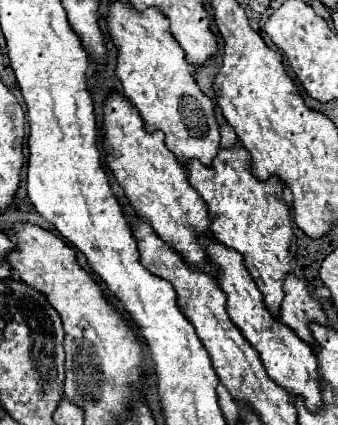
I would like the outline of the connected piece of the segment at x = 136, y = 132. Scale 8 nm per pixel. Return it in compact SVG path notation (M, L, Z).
M120 94L110 96L104 106L104 150L108 154L108 166L116 182L124 188L136 216L148 222L190 268L216 278L218 268L208 260L206 248L200 244L200 238L212 238L204 200L200 200L200 194L188 182L184 166L180 166L176 156L166 148L164 134L146 132L136 108Z

